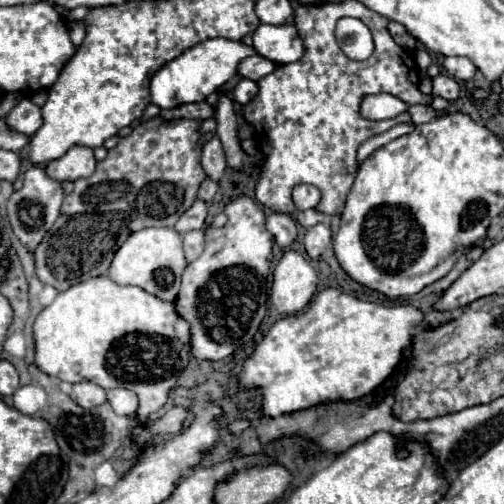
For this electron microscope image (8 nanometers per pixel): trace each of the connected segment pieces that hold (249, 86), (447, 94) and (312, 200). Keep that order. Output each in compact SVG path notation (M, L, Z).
M242 78L234 88L234 100L240 104L248 104L256 94L258 94L258 84L246 78Z
M438 74L436 78L432 78L432 96L440 96L440 98L446 98L448 102L456 100L458 98L458 84L454 78L450 78L448 74Z
M300 184L294 188L294 200L298 210L308 210L308 208L316 208L320 202L320 192L314 186L308 184Z

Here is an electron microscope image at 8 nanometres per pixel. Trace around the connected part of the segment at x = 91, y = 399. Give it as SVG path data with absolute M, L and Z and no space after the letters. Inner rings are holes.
M80 382L80 384L74 384L70 398L82 408L94 408L106 402L106 390L92 382Z

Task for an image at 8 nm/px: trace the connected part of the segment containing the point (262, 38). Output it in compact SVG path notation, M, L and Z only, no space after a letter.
M260 24L252 36L252 48L256 50L256 54L272 60L278 66L296 62L304 54L302 38L298 36L294 24Z

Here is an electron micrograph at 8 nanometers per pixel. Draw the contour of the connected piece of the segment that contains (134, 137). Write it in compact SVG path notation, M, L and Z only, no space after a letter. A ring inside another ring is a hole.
M156 116L136 126L130 136L120 138L118 144L108 150L106 160L96 164L96 172L88 178L78 178L74 182L74 190L64 198L58 220L50 228L48 236L34 250L38 280L54 286L56 290L68 290L78 282L106 274L112 256L132 232L150 226L174 226L176 220L192 206L198 188L206 178L200 166L202 148L198 146L198 128L198 120L164 122Z

